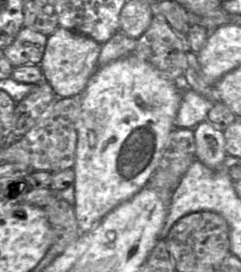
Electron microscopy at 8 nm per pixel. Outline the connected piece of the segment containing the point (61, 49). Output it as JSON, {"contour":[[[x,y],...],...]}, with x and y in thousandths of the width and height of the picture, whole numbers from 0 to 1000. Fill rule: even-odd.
{"contour":[[[241,99],[199,132],[166,243],[178,294],[212,313],[237,360],[303,357],[353,331],[373,283],[411,246],[407,217],[419,176],[423,165],[390,143],[257,99]]]}

